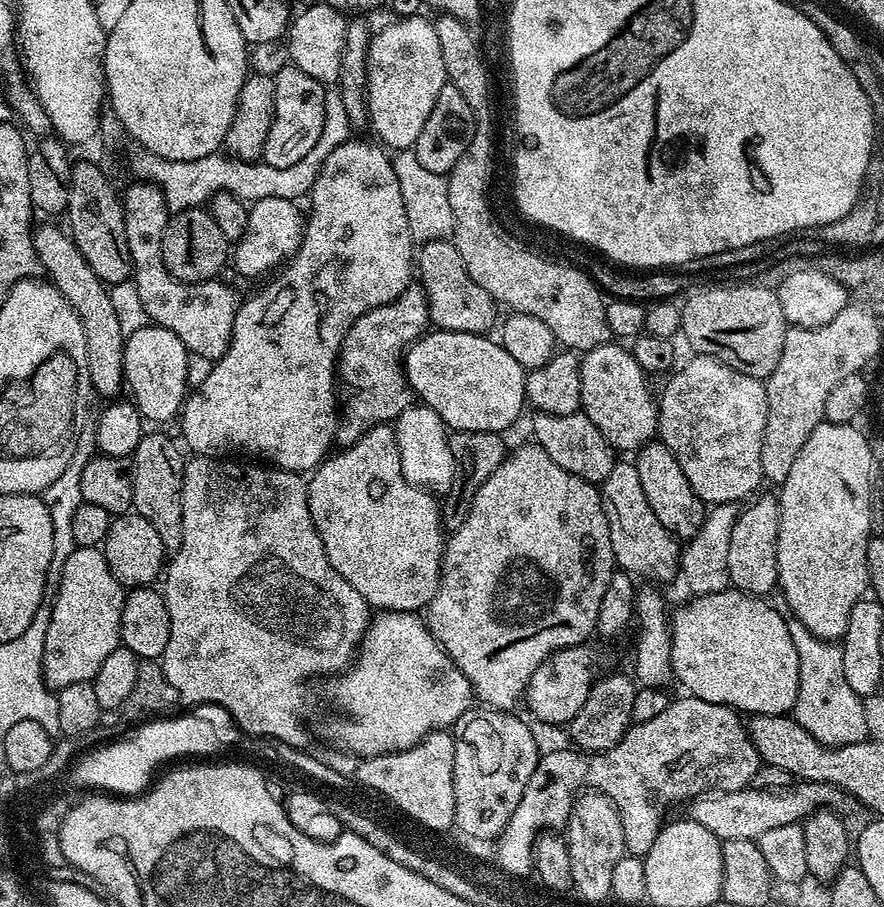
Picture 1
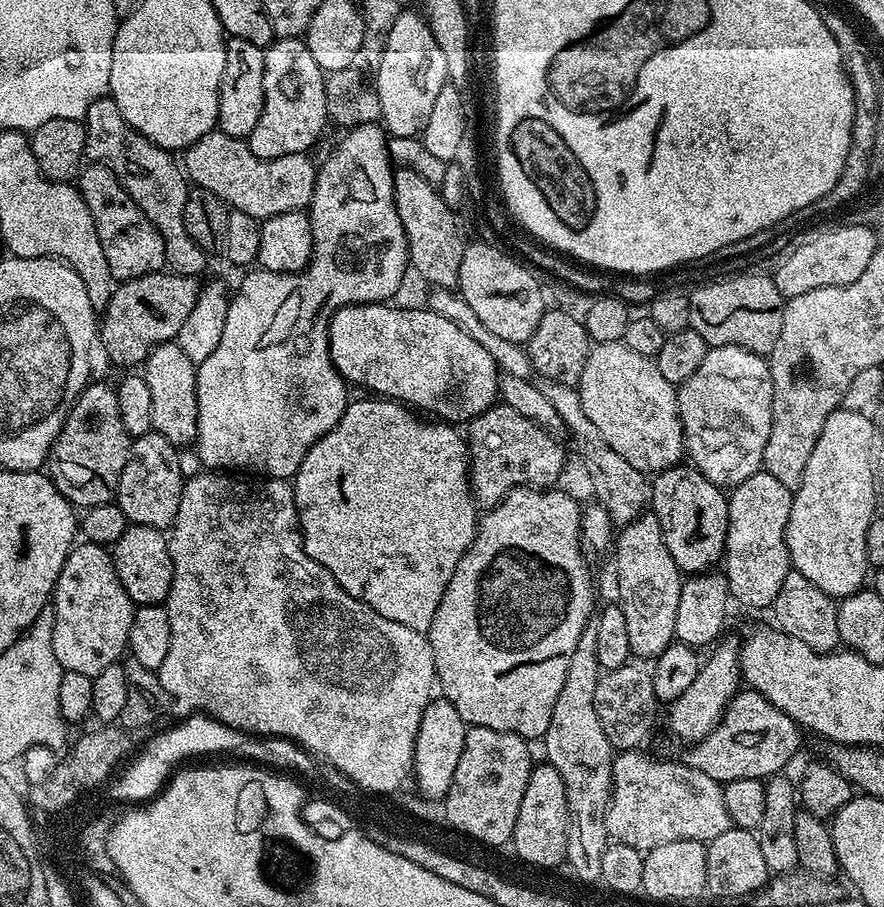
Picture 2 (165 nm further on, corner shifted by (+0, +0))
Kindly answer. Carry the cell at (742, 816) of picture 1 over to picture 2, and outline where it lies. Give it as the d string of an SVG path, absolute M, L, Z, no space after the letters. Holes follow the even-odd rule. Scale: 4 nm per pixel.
M641 749L619 751L612 762L612 796L606 816L608 837L643 854L666 842L686 840L707 844L732 827L722 789L721 783L683 761L656 760Z

